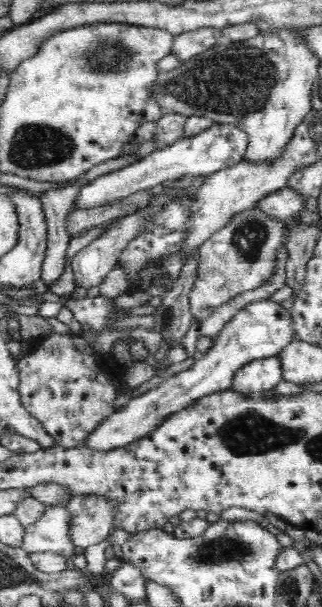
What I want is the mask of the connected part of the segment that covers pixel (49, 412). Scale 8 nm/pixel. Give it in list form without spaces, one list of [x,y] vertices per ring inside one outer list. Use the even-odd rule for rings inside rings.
[[[54,333],[47,339],[33,342],[30,353],[17,360],[20,371],[18,390],[26,411],[40,423],[56,446],[68,449],[88,447],[89,438],[101,423],[115,412],[113,407],[115,399],[124,388],[121,382],[115,383],[115,380],[110,379],[103,371],[103,356],[94,351],[91,354],[83,354],[73,343],[71,335]]]

